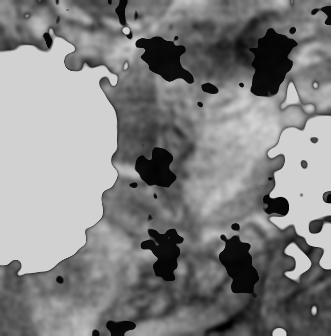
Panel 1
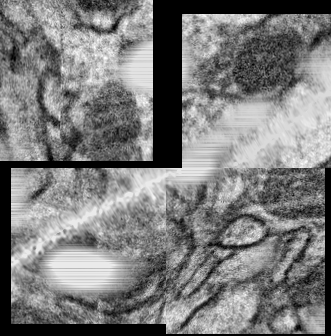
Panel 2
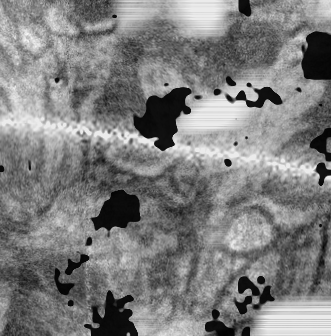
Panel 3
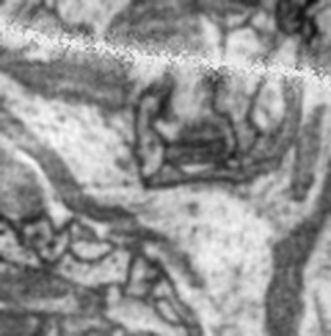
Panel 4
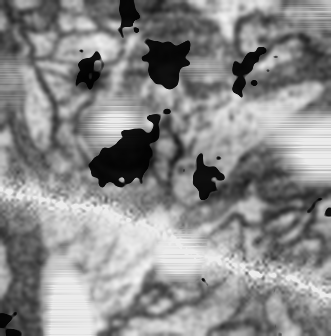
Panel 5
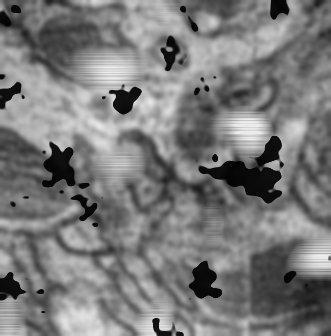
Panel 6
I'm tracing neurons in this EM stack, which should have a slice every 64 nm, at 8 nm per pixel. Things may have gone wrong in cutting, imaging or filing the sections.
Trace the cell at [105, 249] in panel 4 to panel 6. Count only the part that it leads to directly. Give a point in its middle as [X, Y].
[84, 235]

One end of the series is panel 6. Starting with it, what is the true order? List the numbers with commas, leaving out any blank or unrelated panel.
6, 2, 3, 1, 5, 4

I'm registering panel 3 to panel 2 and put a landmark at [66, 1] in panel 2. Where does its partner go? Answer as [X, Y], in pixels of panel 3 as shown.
[71, 15]

